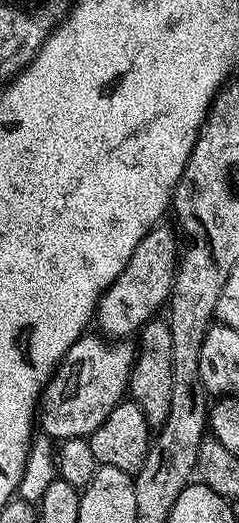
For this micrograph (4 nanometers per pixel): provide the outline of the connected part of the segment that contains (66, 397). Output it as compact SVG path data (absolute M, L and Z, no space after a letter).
M85 333L75 342L44 385L38 403L38 426L49 434L45 434L49 439L88 438L128 394L132 362L136 358L135 345L128 340L109 344L103 337L93 334Z

